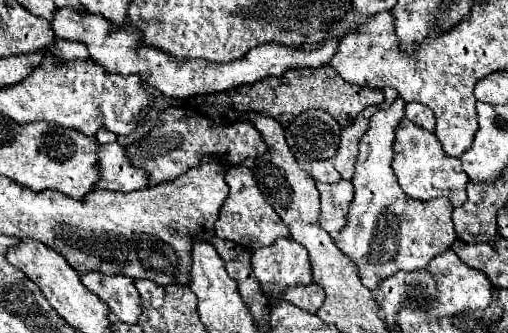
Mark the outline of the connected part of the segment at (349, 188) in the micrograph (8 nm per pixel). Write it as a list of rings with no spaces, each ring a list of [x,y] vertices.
[[[341,180],[337,184],[323,184],[317,182],[321,194],[321,226],[337,238],[341,228],[345,228],[347,210],[353,200],[353,184],[349,180]]]

